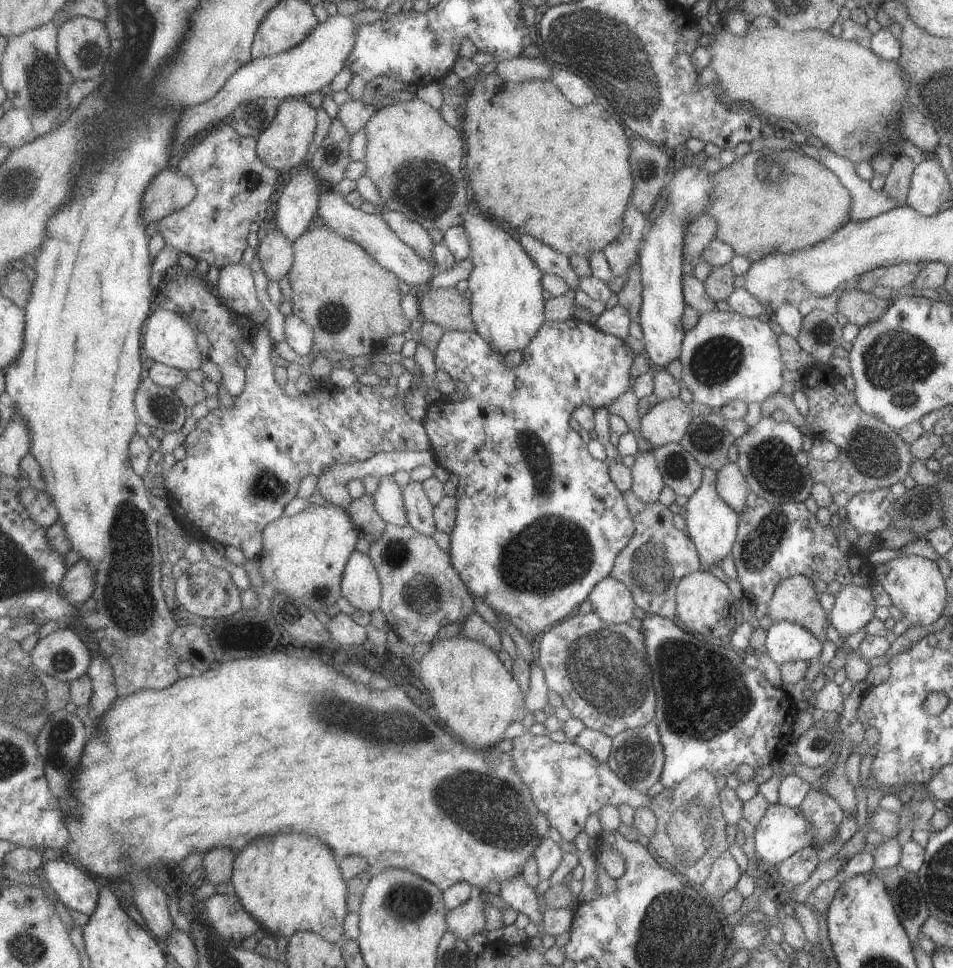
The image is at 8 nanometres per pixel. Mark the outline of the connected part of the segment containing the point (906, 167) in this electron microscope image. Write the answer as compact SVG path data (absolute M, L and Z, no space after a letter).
M896 155L891 162L891 167L885 175L885 185L882 192L891 200L897 202L897 207L906 204L908 189L910 188L910 177L914 170L914 163L909 156Z

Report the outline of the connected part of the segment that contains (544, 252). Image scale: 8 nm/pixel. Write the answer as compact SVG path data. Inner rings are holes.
M523 234L519 238L523 248L531 254L544 274L561 276L569 284L570 290L581 288L581 276L577 276L577 272L573 270L569 256L554 250L531 234Z

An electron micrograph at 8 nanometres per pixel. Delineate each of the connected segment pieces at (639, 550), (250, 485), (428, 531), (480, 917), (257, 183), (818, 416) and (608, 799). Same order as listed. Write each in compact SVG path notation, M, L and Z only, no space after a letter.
M631 490L624 493L624 498L631 508L631 516L635 516L635 540L619 552L619 560L615 560L615 572L611 572L611 577L627 586L634 596L635 605L645 613L674 619L674 597L679 580L686 573L701 569L695 546L689 536L675 528L671 512L663 504L658 501L645 504Z
M257 341L255 347L255 355L249 360L249 371L246 377L246 387L235 400L234 407L229 409L225 406L220 406L217 409L212 410L206 417L200 419L197 422L197 427L186 437L185 450L187 451L186 457L173 466L170 472L163 472L163 452L155 452L151 457L149 471L152 473L161 475L166 480L167 490L169 490L169 508L172 514L177 514L177 518L191 530L191 532L199 532L203 536L207 536L209 540L224 544L226 547L234 546L239 547L245 553L245 556L250 558L259 558L262 554L264 547L264 531L269 523L274 520L283 517L288 513L288 506L297 498L299 494L299 486L303 482L303 478L311 476L311 474L321 477L327 472L327 469L334 467L336 464L353 464L356 462L365 462L372 456L382 452L393 451L431 451L433 445L431 439L426 431L426 426L423 421L413 420L409 416L409 412L405 410L403 406L403 399L395 401L394 398L383 398L379 394L375 394L371 390L371 385L364 385L361 382L356 383L346 389L332 386L328 382L321 382L319 390L312 390L309 393L299 394L298 398L293 400L285 394L283 386L278 383L277 376L275 374L277 366L275 363L271 363L271 360L276 359L276 353L272 351L271 344L266 341Z
M411 481L402 489L410 525L423 534L433 536L438 531L434 517L436 505L427 496L423 483Z
M475 893L473 898L448 913L449 932L453 932L462 940L470 939L486 930L485 902L482 895Z
M229 122L219 126L217 129L207 133L203 138L201 138L201 142L196 146L191 148L187 148L185 152L182 154L181 158L179 158L175 162L175 167L177 168L177 172L179 174L183 174L185 177L191 178L193 182L196 184L198 188L198 195L195 197L195 200L189 205L180 210L179 212L173 213L169 215L167 218L163 219L158 223L159 232L165 237L166 244L172 246L177 254L188 254L195 260L205 260L209 265L215 266L217 269L222 269L230 264L239 264L241 260L243 260L243 254L245 254L245 250L249 248L249 242L247 242L247 238L249 238L249 232L251 232L251 224L253 222L259 222L261 225L264 225L264 220L269 216L269 202L271 202L271 198L273 198L273 194L275 194L275 190L277 190L277 182L279 182L279 171L272 169L260 156L258 153L258 137L244 137L233 128Z
M825 363L814 364L802 373L802 390L808 403L805 426L810 429L812 438L833 442L841 453L831 462L808 460L807 472L813 483L827 486L831 494L845 492L849 496L901 483L908 476L912 459L908 444L877 416L862 412L842 380Z
M529 731L512 739L512 754L515 768L523 774L523 780L531 788L535 804L543 814L549 816L551 825L566 842L572 842L577 834L584 832L591 814L596 814L603 806L627 804L631 808L648 808L651 804L646 794L632 790L611 770L606 762L597 762L591 752L576 742L557 744L548 735L535 736Z

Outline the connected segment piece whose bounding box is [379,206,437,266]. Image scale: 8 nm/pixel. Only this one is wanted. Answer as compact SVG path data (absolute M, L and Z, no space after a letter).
M387 206L379 210L381 216L395 229L395 232L414 248L425 260L437 266L434 257L435 242L431 240L431 234L421 224L408 219L402 212L392 211Z

